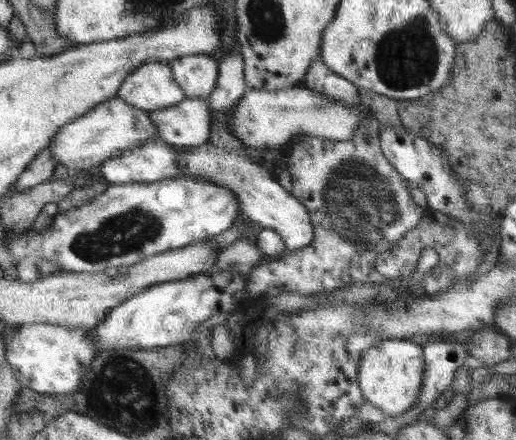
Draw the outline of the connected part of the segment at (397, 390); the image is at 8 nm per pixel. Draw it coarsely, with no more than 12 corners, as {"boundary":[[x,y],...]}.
{"boundary":[[381,339],[357,383],[387,416],[409,410],[424,379],[423,341]]}

